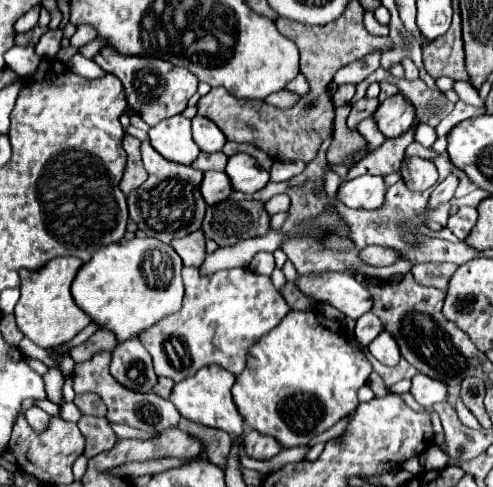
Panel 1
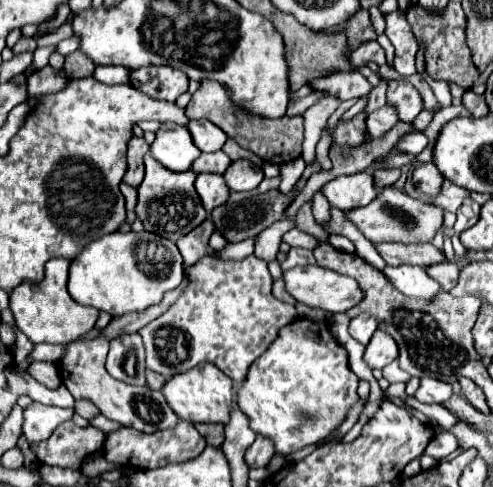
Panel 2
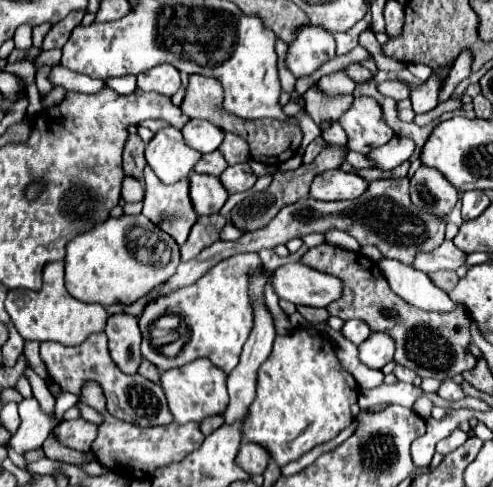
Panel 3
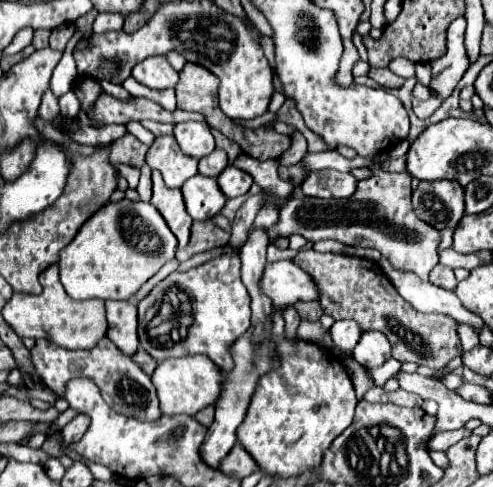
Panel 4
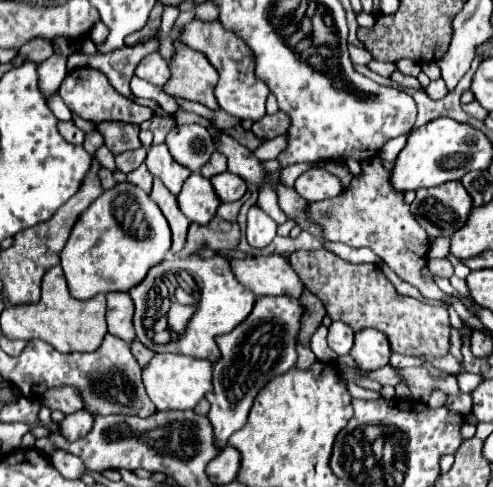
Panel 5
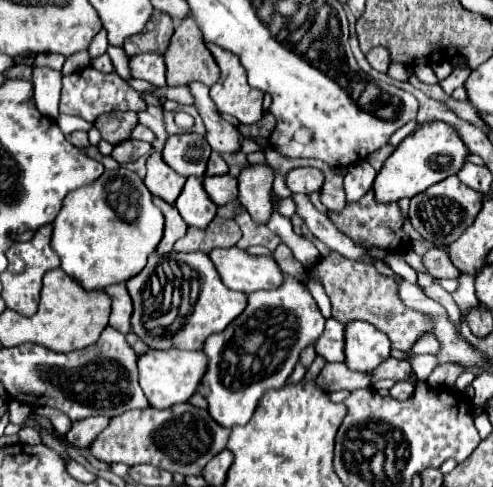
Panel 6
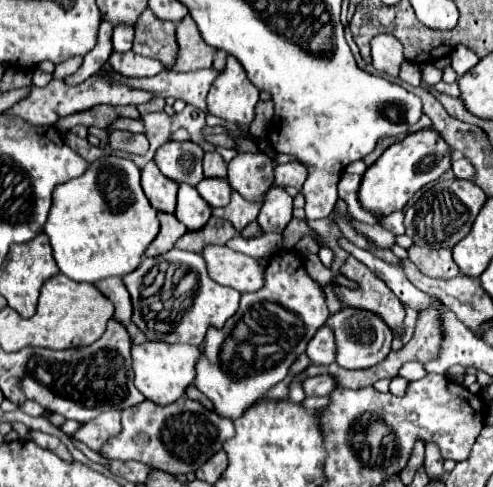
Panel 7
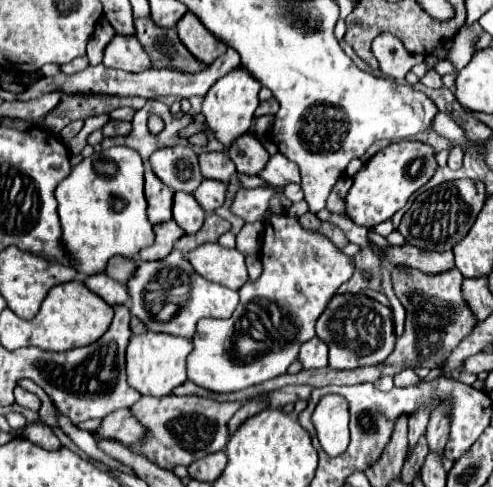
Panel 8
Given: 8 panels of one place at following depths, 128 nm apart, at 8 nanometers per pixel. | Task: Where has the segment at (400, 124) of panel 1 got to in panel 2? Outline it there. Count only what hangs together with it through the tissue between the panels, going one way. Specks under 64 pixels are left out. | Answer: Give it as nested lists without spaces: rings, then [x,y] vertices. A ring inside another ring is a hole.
[[[388,80],[388,106],[394,106],[400,122],[412,122],[422,112],[418,90],[406,80]]]

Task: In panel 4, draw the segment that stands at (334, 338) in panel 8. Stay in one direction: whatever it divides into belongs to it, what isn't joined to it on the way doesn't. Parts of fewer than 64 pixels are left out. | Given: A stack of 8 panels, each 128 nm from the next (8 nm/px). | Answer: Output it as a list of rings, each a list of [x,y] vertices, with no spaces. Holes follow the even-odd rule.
[[[368,330],[362,334],[360,342],[354,348],[354,360],[362,364],[364,368],[378,368],[390,358],[392,346],[388,344],[388,338],[382,332]]]

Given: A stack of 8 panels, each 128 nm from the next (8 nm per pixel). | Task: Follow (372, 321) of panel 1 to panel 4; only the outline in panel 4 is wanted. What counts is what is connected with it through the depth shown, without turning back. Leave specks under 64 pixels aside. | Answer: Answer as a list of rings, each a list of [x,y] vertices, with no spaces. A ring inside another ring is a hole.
[[[338,320],[334,322],[334,326],[330,328],[330,334],[334,338],[334,344],[342,350],[352,350],[360,336],[362,336],[362,328],[354,322],[354,320]]]

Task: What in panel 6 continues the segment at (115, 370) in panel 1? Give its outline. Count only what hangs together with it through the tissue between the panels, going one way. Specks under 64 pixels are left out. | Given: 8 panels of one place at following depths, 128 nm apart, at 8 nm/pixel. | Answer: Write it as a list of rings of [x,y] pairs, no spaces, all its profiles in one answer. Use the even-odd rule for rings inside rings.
[[[112,284],[106,288],[106,294],[112,300],[112,312],[110,312],[110,326],[120,330],[122,334],[130,332],[130,316],[132,316],[132,300],[124,284]]]

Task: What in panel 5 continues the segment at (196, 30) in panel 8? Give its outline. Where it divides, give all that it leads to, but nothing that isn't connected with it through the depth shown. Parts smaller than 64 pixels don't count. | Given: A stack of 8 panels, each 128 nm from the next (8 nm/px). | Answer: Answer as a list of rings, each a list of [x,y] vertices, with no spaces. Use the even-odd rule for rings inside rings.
[[[176,40],[174,46],[176,54],[170,62],[172,78],[164,86],[164,92],[184,100],[200,102],[210,110],[218,110],[214,98],[214,86],[218,82],[216,68],[212,68],[212,64],[200,52],[180,44],[180,40]]]

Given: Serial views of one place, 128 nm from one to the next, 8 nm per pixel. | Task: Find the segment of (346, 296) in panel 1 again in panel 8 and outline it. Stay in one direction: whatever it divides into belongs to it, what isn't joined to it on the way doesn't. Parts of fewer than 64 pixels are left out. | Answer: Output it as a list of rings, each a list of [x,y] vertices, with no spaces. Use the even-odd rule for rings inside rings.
[[[212,242],[188,252],[186,258],[206,280],[228,286],[230,290],[240,290],[248,282],[244,254],[238,250],[230,250]]]

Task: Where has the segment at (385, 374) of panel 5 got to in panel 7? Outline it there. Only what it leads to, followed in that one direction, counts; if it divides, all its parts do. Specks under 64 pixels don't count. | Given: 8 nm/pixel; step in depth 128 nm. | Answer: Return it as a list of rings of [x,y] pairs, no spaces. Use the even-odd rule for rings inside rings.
[[[320,374],[314,378],[304,380],[304,392],[306,396],[328,396],[332,392],[332,388],[336,388],[336,380],[332,380],[332,376],[328,374]]]

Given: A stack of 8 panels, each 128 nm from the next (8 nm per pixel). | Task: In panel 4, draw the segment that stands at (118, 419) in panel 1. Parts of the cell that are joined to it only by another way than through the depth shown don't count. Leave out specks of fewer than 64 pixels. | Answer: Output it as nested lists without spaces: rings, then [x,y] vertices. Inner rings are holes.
[[[102,338],[92,350],[66,350],[48,340],[36,340],[36,346],[32,348],[32,362],[40,380],[60,396],[64,396],[64,384],[68,384],[68,380],[76,376],[88,376],[100,386],[106,404],[118,414],[146,422],[158,420],[162,416],[150,376],[144,374],[140,366],[132,362],[132,358],[124,356],[108,338]]]

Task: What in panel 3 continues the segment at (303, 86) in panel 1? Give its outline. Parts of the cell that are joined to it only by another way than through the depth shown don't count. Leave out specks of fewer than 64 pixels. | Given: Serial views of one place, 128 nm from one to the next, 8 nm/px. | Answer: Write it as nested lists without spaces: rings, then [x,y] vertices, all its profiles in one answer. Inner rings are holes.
[[[378,82],[378,92],[392,96],[394,100],[404,100],[408,98],[408,88],[400,82]]]

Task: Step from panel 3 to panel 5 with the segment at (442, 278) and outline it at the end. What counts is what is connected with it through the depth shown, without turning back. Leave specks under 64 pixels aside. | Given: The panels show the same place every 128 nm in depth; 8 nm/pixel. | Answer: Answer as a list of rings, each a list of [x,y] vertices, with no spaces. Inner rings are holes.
[[[430,258],[428,260],[428,270],[436,278],[450,278],[454,274],[454,268],[452,268],[450,260],[446,260],[446,258]]]

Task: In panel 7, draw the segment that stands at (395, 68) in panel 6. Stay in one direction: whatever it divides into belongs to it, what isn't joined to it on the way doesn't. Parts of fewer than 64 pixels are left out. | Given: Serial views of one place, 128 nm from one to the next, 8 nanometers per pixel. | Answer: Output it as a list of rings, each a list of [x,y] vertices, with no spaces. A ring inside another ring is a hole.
[[[404,62],[404,64],[400,66],[398,78],[400,78],[402,82],[412,84],[412,86],[420,86],[420,84],[422,84],[422,80],[420,80],[420,70],[418,70],[418,66],[412,64],[412,62]]]

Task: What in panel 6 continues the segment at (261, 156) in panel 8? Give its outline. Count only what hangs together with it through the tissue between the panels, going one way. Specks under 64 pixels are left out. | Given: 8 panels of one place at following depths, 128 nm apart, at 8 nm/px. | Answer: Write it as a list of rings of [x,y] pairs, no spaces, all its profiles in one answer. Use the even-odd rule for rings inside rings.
[[[248,166],[238,176],[238,200],[248,210],[256,224],[268,224],[272,216],[270,190],[274,172],[270,166]]]

